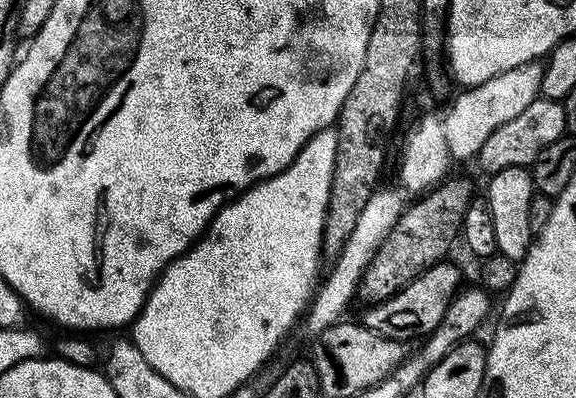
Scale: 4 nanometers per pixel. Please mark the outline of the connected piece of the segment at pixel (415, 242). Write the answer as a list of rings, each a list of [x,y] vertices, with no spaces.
[[[450,176],[417,200],[411,201],[392,232],[388,232],[388,236],[372,256],[362,277],[362,284],[358,287],[357,297],[363,298],[363,303],[366,304],[388,300],[396,292],[412,284],[416,276],[443,261],[449,255],[446,253],[449,252],[450,245],[459,237],[464,212],[475,196],[476,190],[468,179]]]

